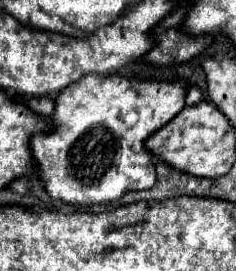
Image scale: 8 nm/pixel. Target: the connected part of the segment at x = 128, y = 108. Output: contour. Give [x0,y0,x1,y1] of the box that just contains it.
[32,74,186,204]

